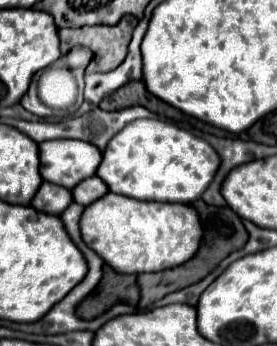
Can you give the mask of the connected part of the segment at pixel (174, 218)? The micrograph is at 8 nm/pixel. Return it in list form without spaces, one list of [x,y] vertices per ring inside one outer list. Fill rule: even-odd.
[[[112,192],[86,206],[80,230],[84,242],[122,274],[158,272],[180,266],[198,252],[204,236],[198,212],[190,204],[140,202]]]

